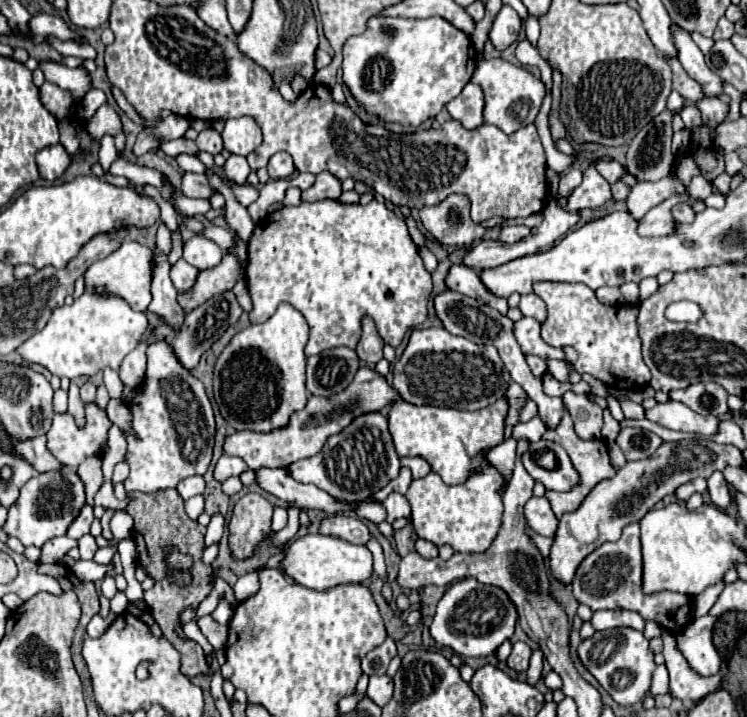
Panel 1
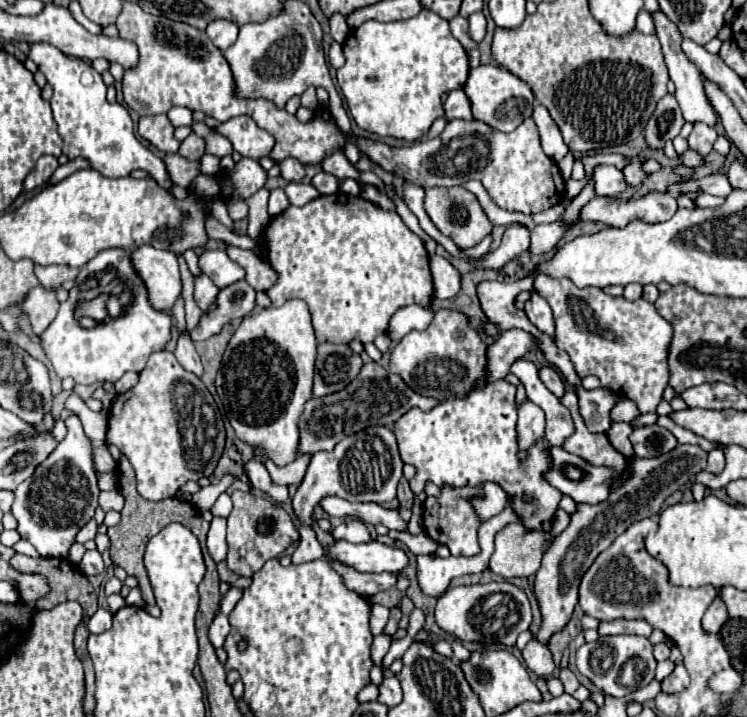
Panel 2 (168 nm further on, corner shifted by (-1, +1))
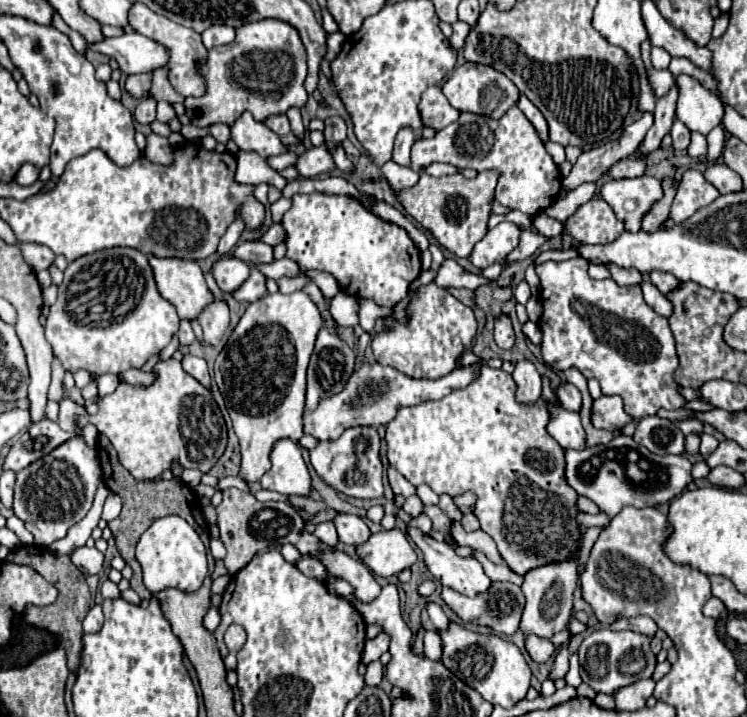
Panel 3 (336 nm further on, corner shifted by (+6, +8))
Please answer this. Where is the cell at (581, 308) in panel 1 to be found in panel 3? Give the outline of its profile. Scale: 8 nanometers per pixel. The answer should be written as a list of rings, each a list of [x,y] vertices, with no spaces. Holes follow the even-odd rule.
[[[568,259],[568,261],[546,261],[536,267],[540,275],[540,301],[544,313],[538,321],[542,331],[542,357],[556,371],[566,371],[570,367],[580,369],[584,377],[598,379],[604,395],[620,395],[624,399],[624,409],[636,421],[646,415],[656,415],[658,409],[678,409],[686,405],[680,393],[680,385],[674,381],[674,369],[678,369],[678,355],[674,347],[674,335],[666,317],[660,317],[642,297],[640,285],[620,287],[614,279],[594,281],[588,277],[588,261]]]

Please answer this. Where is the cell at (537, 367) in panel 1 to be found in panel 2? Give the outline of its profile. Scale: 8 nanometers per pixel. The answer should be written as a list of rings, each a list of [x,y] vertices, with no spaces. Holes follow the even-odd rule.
[[[541,366],[541,368],[539,368],[539,378],[541,378],[541,382],[543,382],[555,396],[561,396],[561,394],[565,392],[565,384],[563,384],[563,380],[561,380],[561,376],[557,374],[555,368],[551,368],[551,366]]]

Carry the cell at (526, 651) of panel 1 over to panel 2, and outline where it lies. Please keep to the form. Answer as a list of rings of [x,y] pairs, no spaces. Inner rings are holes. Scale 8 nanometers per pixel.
[[[531,640],[531,642],[523,648],[523,660],[525,660],[525,664],[527,664],[535,674],[539,674],[539,676],[543,676],[543,678],[549,678],[551,672],[555,670],[551,652],[547,650],[547,646],[539,644],[537,640]]]

